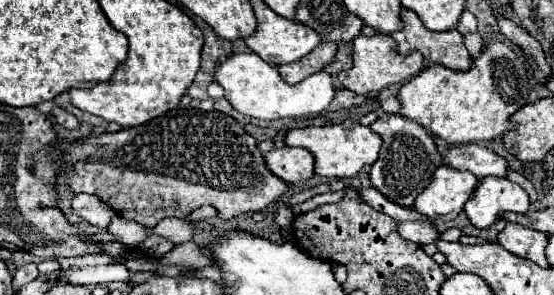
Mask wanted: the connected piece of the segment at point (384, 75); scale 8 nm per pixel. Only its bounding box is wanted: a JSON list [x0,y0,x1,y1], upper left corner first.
[337,34,425,96]

